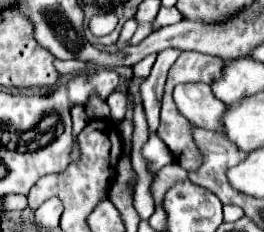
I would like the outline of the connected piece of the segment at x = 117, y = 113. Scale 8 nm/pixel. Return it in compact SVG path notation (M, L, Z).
M112 92L108 98L106 98L108 106L110 106L110 118L114 122L122 122L124 116L126 116L126 108L128 108L128 100L126 100L126 94L124 92Z

